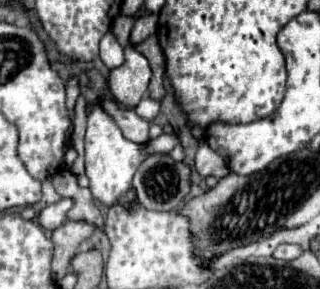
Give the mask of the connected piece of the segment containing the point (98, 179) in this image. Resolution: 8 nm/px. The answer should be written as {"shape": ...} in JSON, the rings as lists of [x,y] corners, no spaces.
{"shape":[[[102,98],[94,100],[92,110],[88,112],[88,128],[86,128],[86,176],[90,180],[90,190],[94,198],[106,206],[116,204],[132,188],[132,176],[136,168],[142,164],[142,160],[154,152],[170,152],[178,142],[180,142],[178,132],[170,132],[154,138],[146,146],[138,146],[122,136],[114,118],[104,110]]]}

